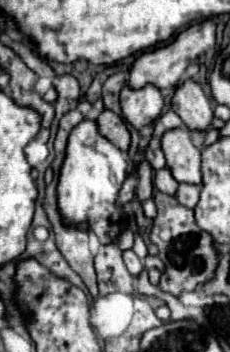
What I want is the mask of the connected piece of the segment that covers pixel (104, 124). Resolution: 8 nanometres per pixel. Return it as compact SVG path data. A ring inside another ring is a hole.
M104 109L98 117L98 129L100 133L112 143L116 145L120 151L128 151L130 149L130 131L124 123L124 119L108 109Z

